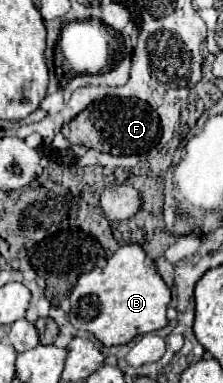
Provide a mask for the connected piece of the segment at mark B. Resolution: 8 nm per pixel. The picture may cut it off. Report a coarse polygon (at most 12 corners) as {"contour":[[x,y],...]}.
{"contour":[[140,245],[80,275],[68,321],[104,347],[168,325]]}

